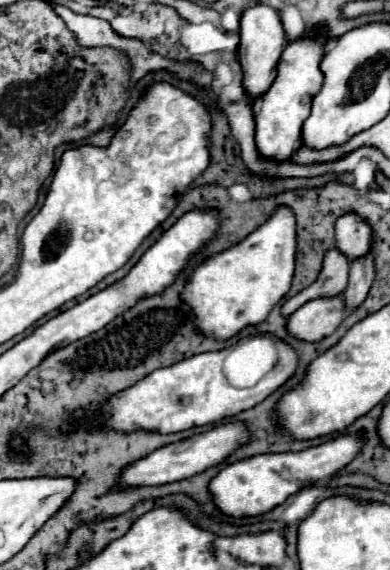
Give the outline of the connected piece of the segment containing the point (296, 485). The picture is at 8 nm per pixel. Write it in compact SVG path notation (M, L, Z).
M344 435L334 441L298 451L298 453L268 453L268 455L254 455L232 465L226 465L218 471L208 483L208 493L212 503L228 517L256 517L262 513L272 511L274 507L282 505L290 495L298 493L304 487L314 485L316 481L338 473L346 467L356 453L360 451L362 441L360 435Z

